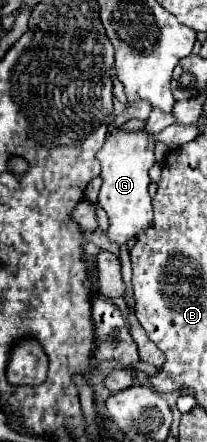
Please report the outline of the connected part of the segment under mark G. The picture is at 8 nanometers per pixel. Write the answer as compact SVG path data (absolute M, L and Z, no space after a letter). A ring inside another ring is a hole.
M113 127L105 139L105 145L101 147L101 151L97 151L103 177L103 185L99 191L99 205L109 215L111 225L107 229L107 235L117 245L127 243L131 237L143 231L153 219L151 197L147 193L149 185L147 171L155 163L153 151L157 141L159 137L147 131L123 131L121 127Z

